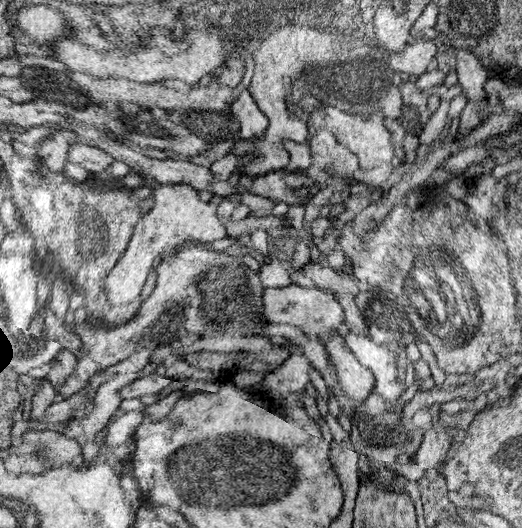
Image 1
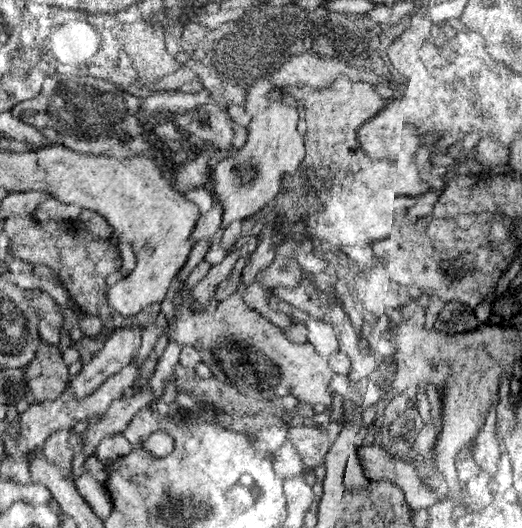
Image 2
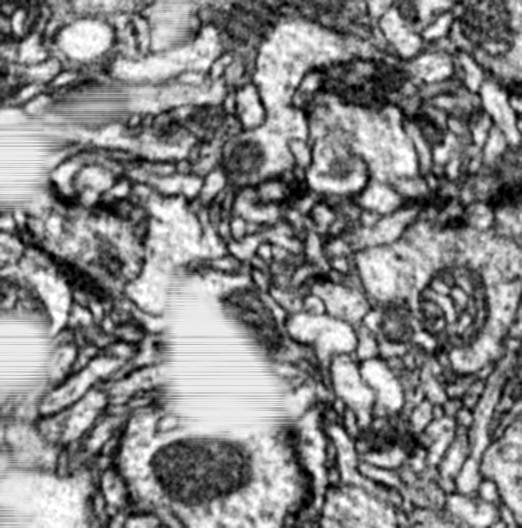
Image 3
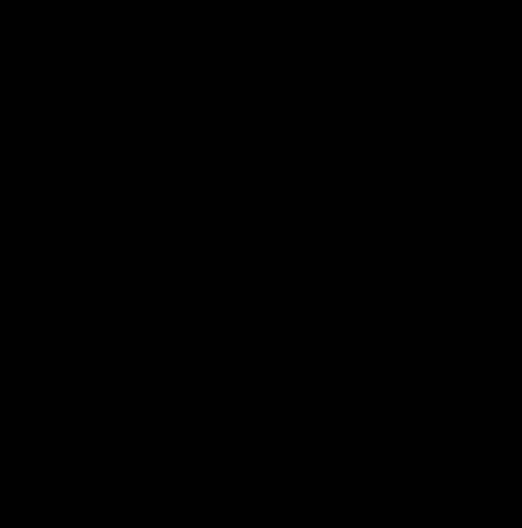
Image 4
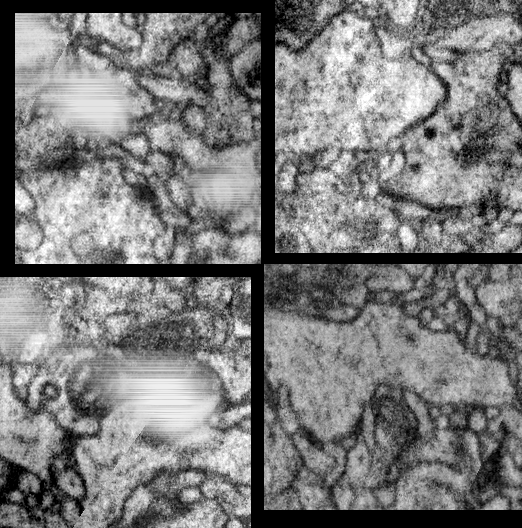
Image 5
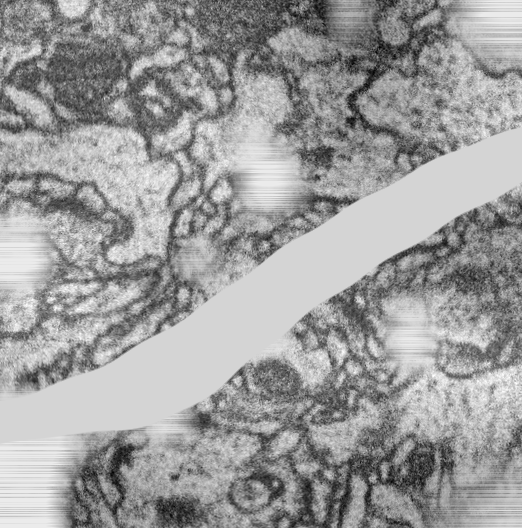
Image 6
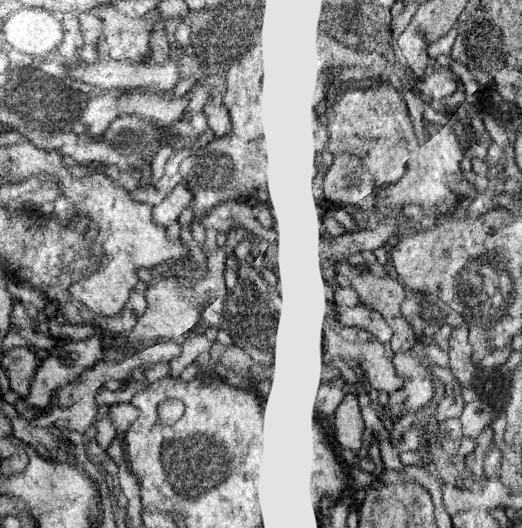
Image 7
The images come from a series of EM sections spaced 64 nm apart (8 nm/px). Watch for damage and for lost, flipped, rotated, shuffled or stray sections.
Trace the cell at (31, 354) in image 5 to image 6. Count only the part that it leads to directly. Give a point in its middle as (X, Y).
(220, 70)

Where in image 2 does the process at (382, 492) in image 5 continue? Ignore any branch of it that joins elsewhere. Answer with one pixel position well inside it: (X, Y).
(420, 518)

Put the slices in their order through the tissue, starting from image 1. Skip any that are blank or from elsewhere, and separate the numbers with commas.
1, 3, 7, 2, 6, 5

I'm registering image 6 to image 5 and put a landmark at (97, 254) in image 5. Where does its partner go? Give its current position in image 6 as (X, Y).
(170, 510)

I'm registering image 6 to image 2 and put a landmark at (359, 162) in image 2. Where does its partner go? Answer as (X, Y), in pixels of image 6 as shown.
(362, 129)

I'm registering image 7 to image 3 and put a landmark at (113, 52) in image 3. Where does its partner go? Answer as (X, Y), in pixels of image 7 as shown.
(60, 50)

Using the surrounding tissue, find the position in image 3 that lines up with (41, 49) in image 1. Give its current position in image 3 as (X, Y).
(85, 67)

